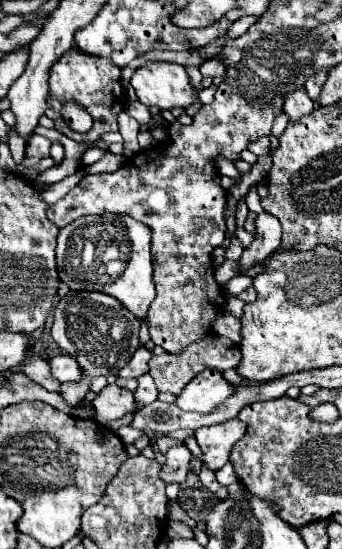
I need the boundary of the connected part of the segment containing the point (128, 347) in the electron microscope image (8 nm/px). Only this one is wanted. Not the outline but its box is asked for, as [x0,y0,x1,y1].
[52,291,141,405]

